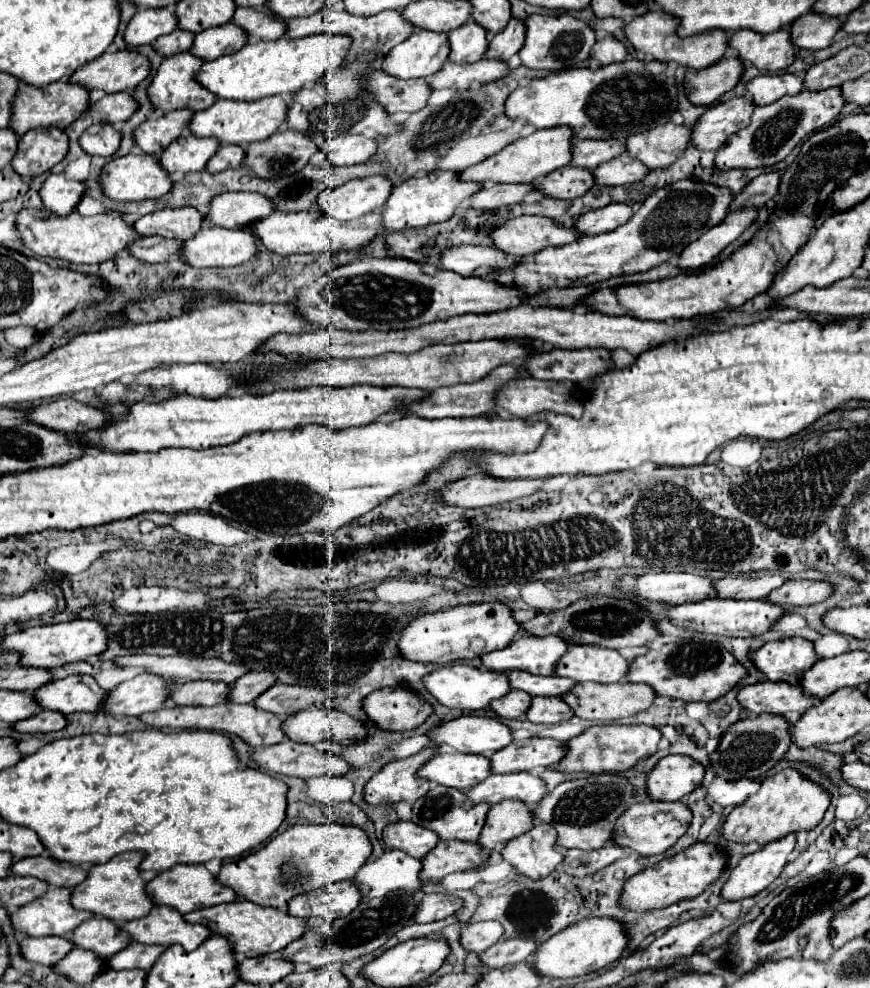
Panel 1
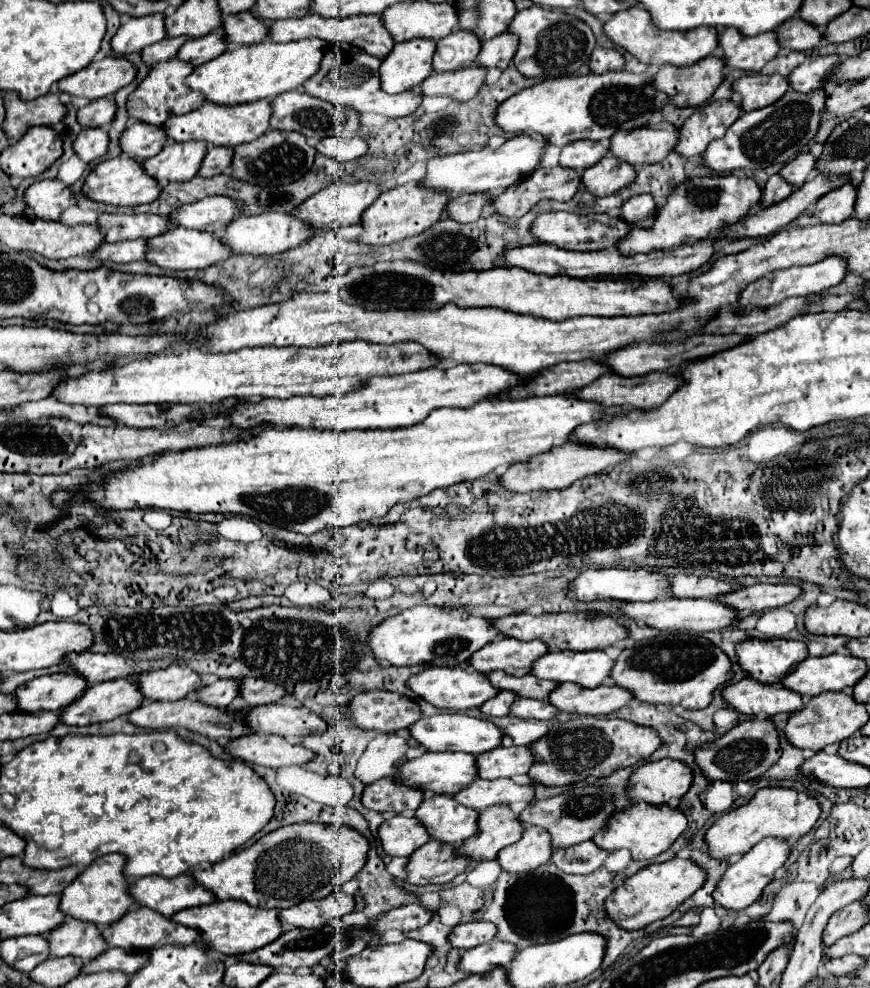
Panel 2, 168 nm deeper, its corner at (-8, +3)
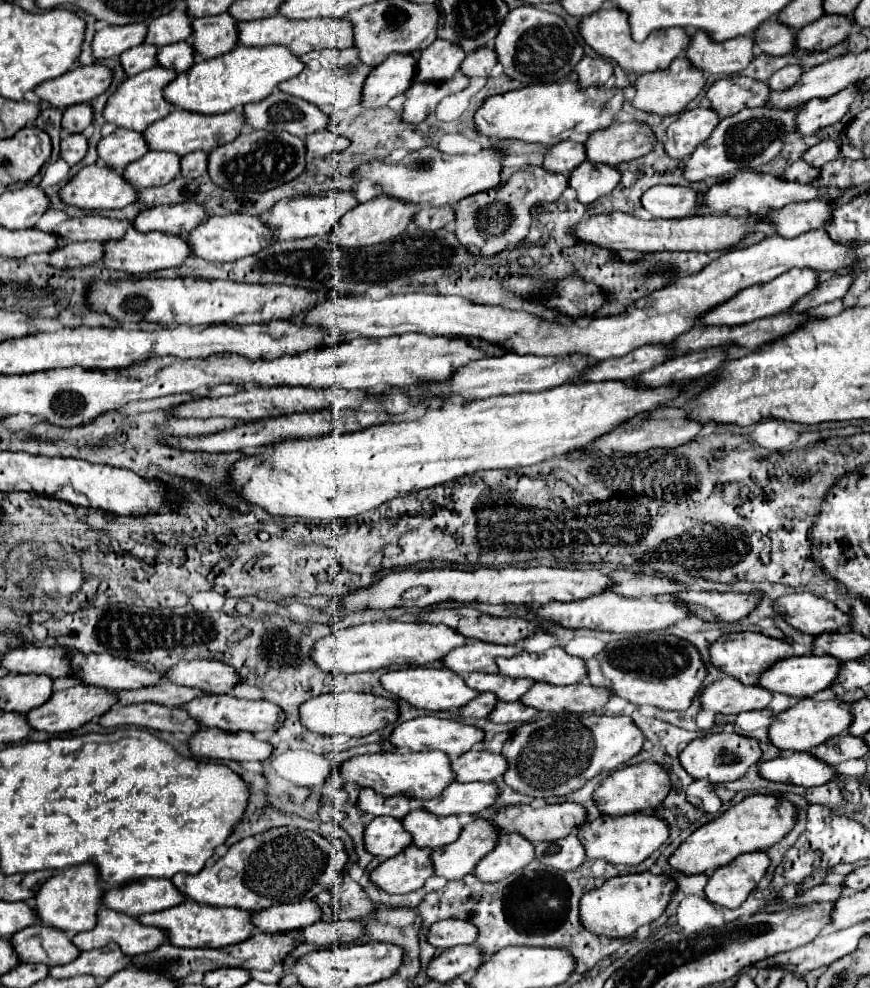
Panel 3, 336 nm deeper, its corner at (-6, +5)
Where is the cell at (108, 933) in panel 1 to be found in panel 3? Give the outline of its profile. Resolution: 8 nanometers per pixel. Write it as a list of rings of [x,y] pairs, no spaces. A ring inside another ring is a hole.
[[[42,923],[14,933],[10,943],[20,963],[42,963],[54,967],[70,963],[70,959],[76,959],[80,953],[74,951],[74,943],[70,943],[68,935],[62,935],[62,931],[50,931],[50,927],[42,927]]]

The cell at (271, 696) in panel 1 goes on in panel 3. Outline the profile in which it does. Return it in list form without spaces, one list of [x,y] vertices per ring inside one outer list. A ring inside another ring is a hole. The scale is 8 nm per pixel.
[[[180,661],[164,673],[164,679],[204,693],[228,693],[240,683],[238,673],[220,661]]]

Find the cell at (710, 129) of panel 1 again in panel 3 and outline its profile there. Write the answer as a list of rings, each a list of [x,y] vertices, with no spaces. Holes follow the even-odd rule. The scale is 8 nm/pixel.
[[[696,107],[690,111],[684,111],[674,123],[666,129],[666,143],[664,151],[672,159],[686,159],[692,155],[692,151],[702,143],[714,127],[720,123],[718,115],[710,111],[710,107]]]

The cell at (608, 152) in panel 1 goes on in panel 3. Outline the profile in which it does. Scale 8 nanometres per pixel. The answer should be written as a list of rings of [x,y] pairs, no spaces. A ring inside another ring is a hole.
[[[562,141],[558,145],[554,145],[546,159],[544,159],[544,169],[550,173],[564,173],[570,175],[570,171],[574,171],[580,163],[584,163],[586,159],[586,149],[582,143],[576,141]]]

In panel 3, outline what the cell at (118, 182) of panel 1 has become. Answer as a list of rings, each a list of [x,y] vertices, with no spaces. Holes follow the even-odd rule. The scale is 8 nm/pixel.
[[[100,163],[80,169],[58,195],[66,205],[78,209],[122,209],[138,197],[120,173]]]

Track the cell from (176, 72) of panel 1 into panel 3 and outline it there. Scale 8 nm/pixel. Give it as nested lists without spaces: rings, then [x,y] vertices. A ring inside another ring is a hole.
[[[152,67],[152,69],[146,69],[138,75],[128,77],[108,97],[104,111],[102,111],[104,119],[108,123],[114,123],[116,127],[124,127],[124,129],[132,129],[132,131],[142,133],[148,125],[152,125],[154,121],[158,121],[170,113],[172,107],[170,107],[170,103],[166,103],[166,99],[162,99],[162,87],[166,87],[174,77],[176,77],[176,73],[166,71],[164,67]]]

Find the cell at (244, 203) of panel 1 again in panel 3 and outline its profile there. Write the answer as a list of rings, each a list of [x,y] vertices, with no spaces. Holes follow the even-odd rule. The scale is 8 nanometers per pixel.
[[[180,203],[170,207],[154,207],[140,211],[138,217],[132,221],[134,229],[140,233],[160,231],[170,235],[190,233],[190,229],[196,227],[196,223],[202,223],[206,219],[206,213],[196,203]]]

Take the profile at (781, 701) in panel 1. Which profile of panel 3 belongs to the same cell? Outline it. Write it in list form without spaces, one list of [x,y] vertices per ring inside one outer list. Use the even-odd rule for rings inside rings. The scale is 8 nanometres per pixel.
[[[724,677],[710,683],[700,693],[700,707],[722,715],[738,715],[742,711],[766,709],[766,689],[758,685],[742,685],[738,679]]]

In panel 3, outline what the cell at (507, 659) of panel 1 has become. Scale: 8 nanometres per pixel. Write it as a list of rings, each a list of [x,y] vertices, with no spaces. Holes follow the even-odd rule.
[[[474,641],[472,645],[456,647],[450,651],[444,659],[442,665],[458,675],[482,671],[482,673],[498,673],[498,667],[494,663],[496,657],[510,657],[520,653],[512,645],[494,645],[494,643],[484,643],[484,641]]]

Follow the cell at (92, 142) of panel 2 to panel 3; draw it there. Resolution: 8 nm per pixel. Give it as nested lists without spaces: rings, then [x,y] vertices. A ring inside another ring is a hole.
[[[64,135],[60,143],[60,159],[64,159],[72,167],[86,155],[86,149],[88,143],[84,135]]]

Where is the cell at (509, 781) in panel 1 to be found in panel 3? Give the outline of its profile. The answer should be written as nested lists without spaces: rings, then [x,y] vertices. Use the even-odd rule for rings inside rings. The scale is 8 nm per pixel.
[[[450,783],[438,797],[422,803],[422,809],[432,815],[476,815],[490,807],[498,795],[494,783]]]

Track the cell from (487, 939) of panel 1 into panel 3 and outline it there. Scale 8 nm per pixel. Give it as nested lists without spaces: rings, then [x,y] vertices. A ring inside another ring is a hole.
[[[444,919],[436,921],[428,927],[428,943],[440,951],[456,947],[456,945],[470,945],[476,939],[478,929],[464,919]]]

